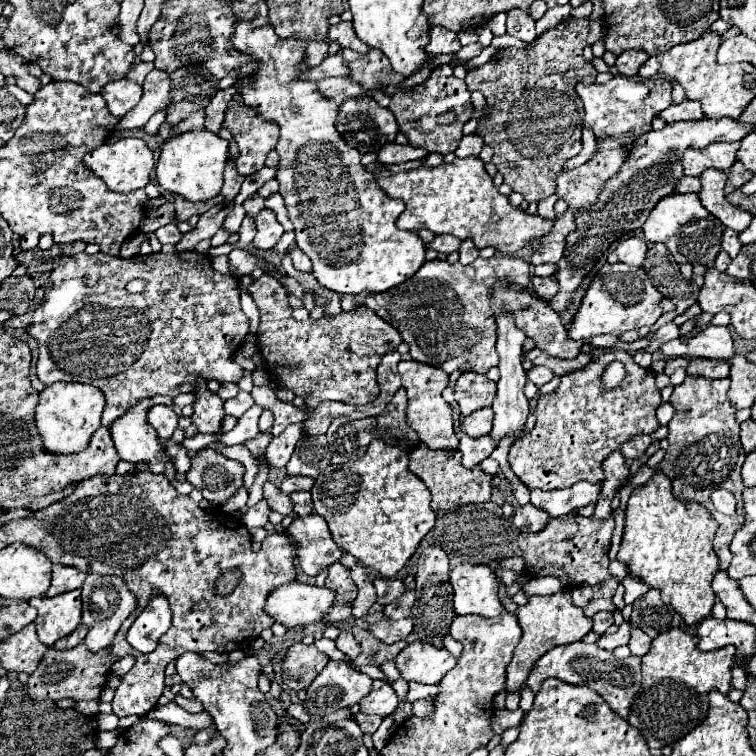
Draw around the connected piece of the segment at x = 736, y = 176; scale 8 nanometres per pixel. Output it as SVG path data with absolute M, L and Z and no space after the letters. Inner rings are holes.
M734 162L732 168L728 170L728 180L726 180L726 188L724 194L730 194L732 190L740 188L744 182L748 182L752 178L752 172L748 172L740 162Z

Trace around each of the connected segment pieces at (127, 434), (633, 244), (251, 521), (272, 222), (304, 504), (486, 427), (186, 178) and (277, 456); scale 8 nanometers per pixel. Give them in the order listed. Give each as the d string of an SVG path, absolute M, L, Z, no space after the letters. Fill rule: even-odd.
M155 396L138 400L124 416L114 420L112 426L110 426L110 434L112 434L114 446L120 454L120 458L126 460L126 462L142 462L142 460L150 462L150 472L154 472L154 474L162 474L164 472L164 462L168 460L168 456L162 450L162 442L156 436L156 430L148 424L148 418L146 418L148 410L159 404L173 406L173 400L169 396Z
M632 236L632 238L622 240L608 254L608 262L624 262L624 264L630 264L630 266L642 266L642 262L646 258L646 252L648 252L646 240Z
M262 498L256 506L248 508L248 512L242 516L242 522L246 524L246 528L256 528L256 526L264 526L268 522L268 514L270 514L270 508L268 508L268 502Z
M264 208L258 216L256 216L256 236L254 236L254 246L258 250L272 250L274 244L280 240L280 236L284 234L282 224L276 220L276 214L268 208Z
M292 492L290 498L294 502L294 508L296 508L296 514L298 516L312 514L312 498L310 498L310 492Z
M480 408L470 416L464 416L460 422L460 432L466 436L484 436L492 430L492 408Z
M190 130L180 136L168 138L162 144L158 166L156 166L156 180L158 184L170 192L170 194L180 194L190 202L198 200L208 200L218 196L222 188L222 170L228 158L228 142L216 136L210 130Z
M292 424L282 434L274 436L272 442L266 448L268 464L270 466L286 466L290 456L292 456L292 452L294 452L296 442L300 440L300 436L302 436L302 428L298 424Z

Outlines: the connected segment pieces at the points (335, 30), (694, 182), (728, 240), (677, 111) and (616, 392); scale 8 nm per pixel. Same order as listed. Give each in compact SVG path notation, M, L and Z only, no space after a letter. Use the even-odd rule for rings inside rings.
M340 22L340 24L330 26L328 38L336 40L342 48L352 48L352 50L356 50L360 54L364 54L368 50L368 46L356 36L356 32L354 32L354 28L352 28L350 22Z
M682 176L680 182L676 184L676 188L678 188L680 192L698 192L698 190L700 190L700 180L698 180L698 178Z
M726 228L724 236L722 236L722 250L726 250L730 258L736 258L736 254L740 252L740 248L742 248L742 244L738 240L738 232Z
M684 100L680 104L672 104L666 110L660 112L660 118L666 122L676 122L676 120L700 120L704 118L704 112L700 108L700 102Z
M610 350L600 354L596 360L592 360L588 366L582 370L570 372L568 376L562 376L560 386L550 392L542 394L534 414L536 414L536 426L524 436L518 438L508 454L508 462L512 472L528 486L528 488L540 488L540 490L556 490L556 488L570 488L578 480L590 480L590 482L602 482L602 460L608 456L608 452L614 452L620 448L620 444L628 438L628 434L652 434L660 424L656 420L656 408L660 406L660 390L654 386L654 374L648 368L642 368L634 364L632 356L624 350ZM612 360L620 360L626 366L626 378L622 380L620 386L612 390L602 390L600 388L600 376L604 366Z

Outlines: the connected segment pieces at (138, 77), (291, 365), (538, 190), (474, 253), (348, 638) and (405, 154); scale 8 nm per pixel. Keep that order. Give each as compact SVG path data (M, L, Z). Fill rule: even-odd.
M140 62L138 66L134 66L134 68L130 70L130 80L136 82L136 84L142 84L144 78L146 78L146 74L148 74L150 70L154 70L154 64L152 64L152 62Z
M268 274L254 280L248 292L260 310L256 346L266 362L266 372L274 382L292 390L296 396L302 396L310 408L316 408L324 400L368 404L378 398L376 366L386 352L402 342L396 328L370 308L354 308L336 316L298 322L292 318L286 290Z
M566 18L556 28L542 32L534 48L498 50L490 58L490 62L466 74L466 80L464 80L466 86L470 90L480 90L486 98L486 104L490 104L488 122L484 126L482 138L494 150L492 162L496 164L498 172L504 176L504 182L514 192L520 192L526 202L540 202L542 198L548 198L550 194L554 194L556 172L562 170L566 160L570 160L582 150L580 136L582 136L584 108L582 108L582 100L576 96L574 86L578 82L592 84L598 74L592 62L586 62L582 56L582 50L586 46L586 36L588 36L588 20Z
M462 240L462 244L460 244L460 264L472 264L476 258L478 258L478 248L474 246L474 242L472 240Z
M340 632L340 636L336 638L336 648L342 650L350 660L354 660L360 654L360 644L352 636L352 632Z
M384 144L378 152L378 160L382 164L400 164L408 160L418 160L424 158L428 152L424 148L412 148L412 146L400 146L400 144Z

